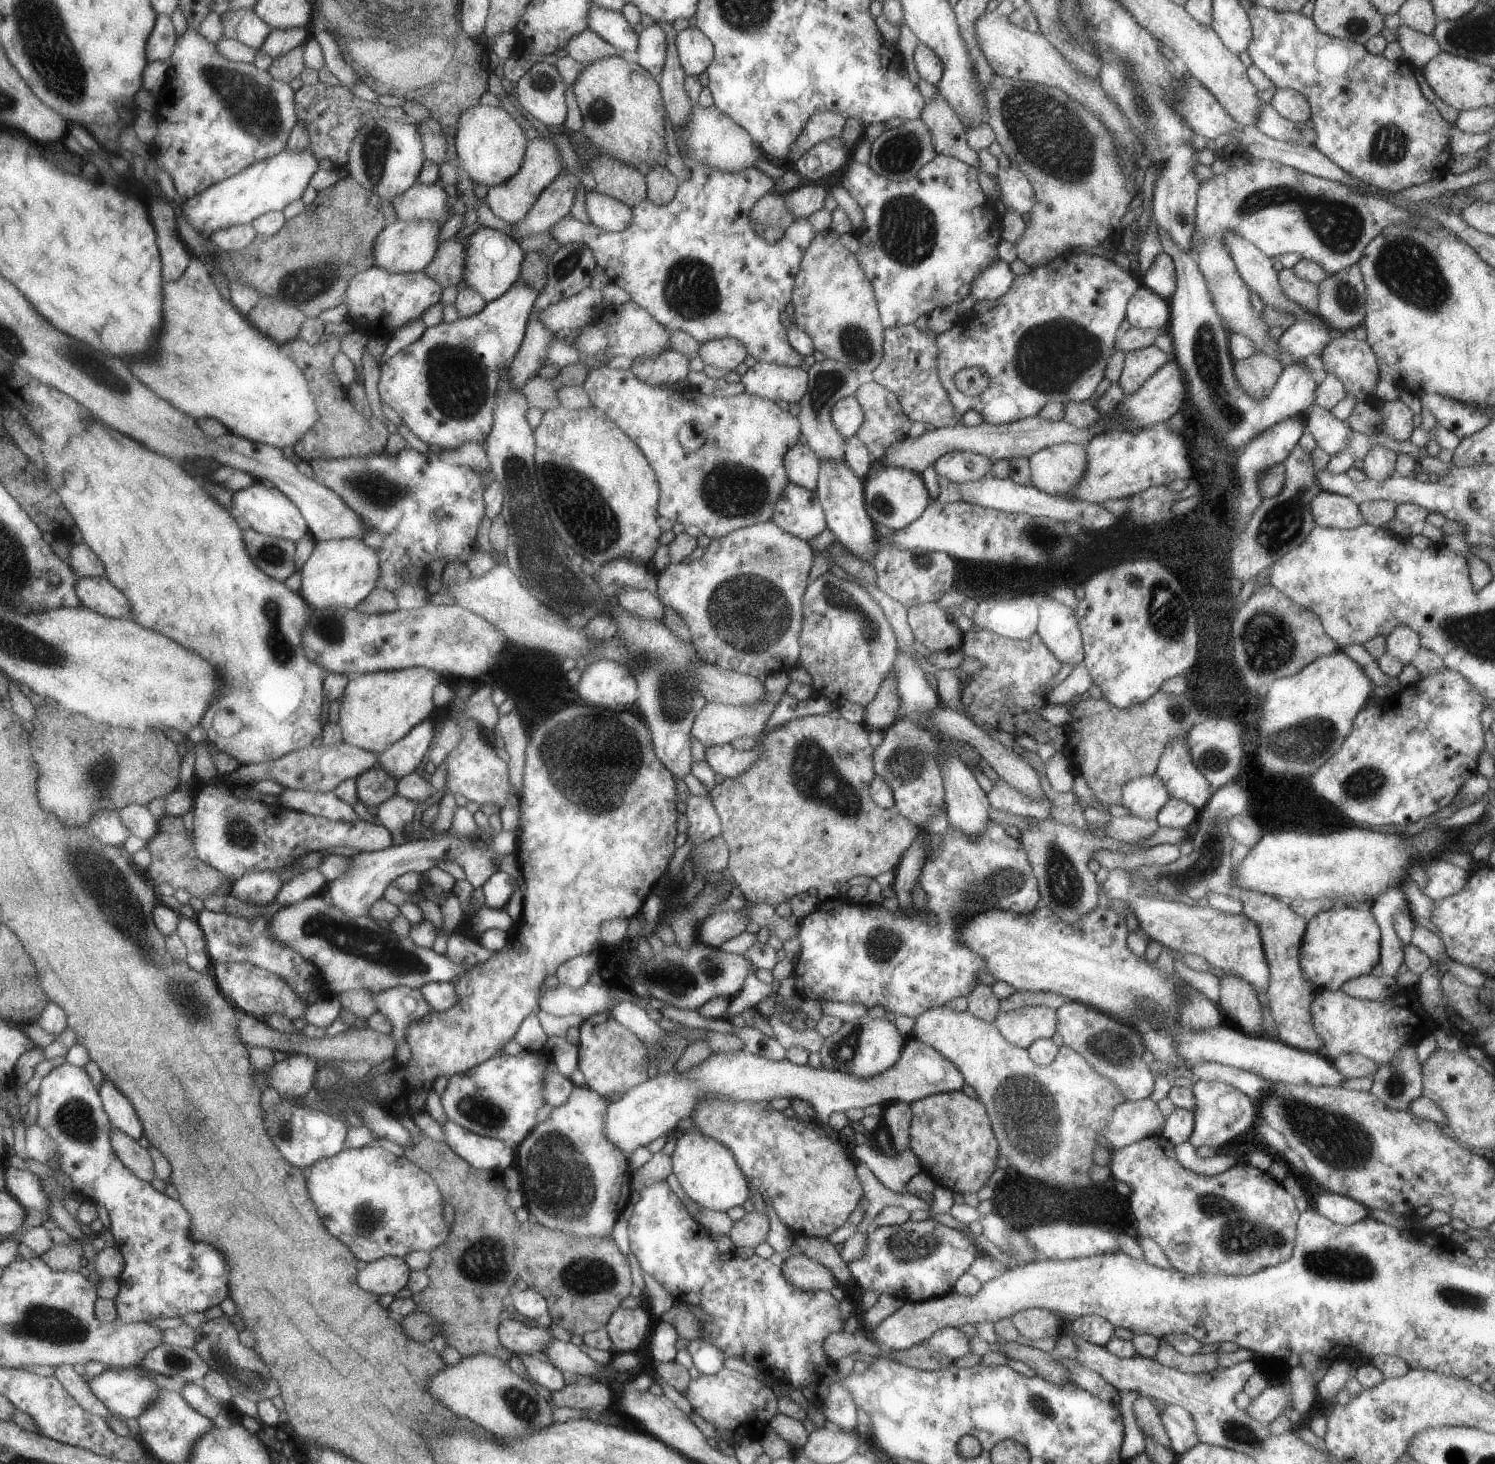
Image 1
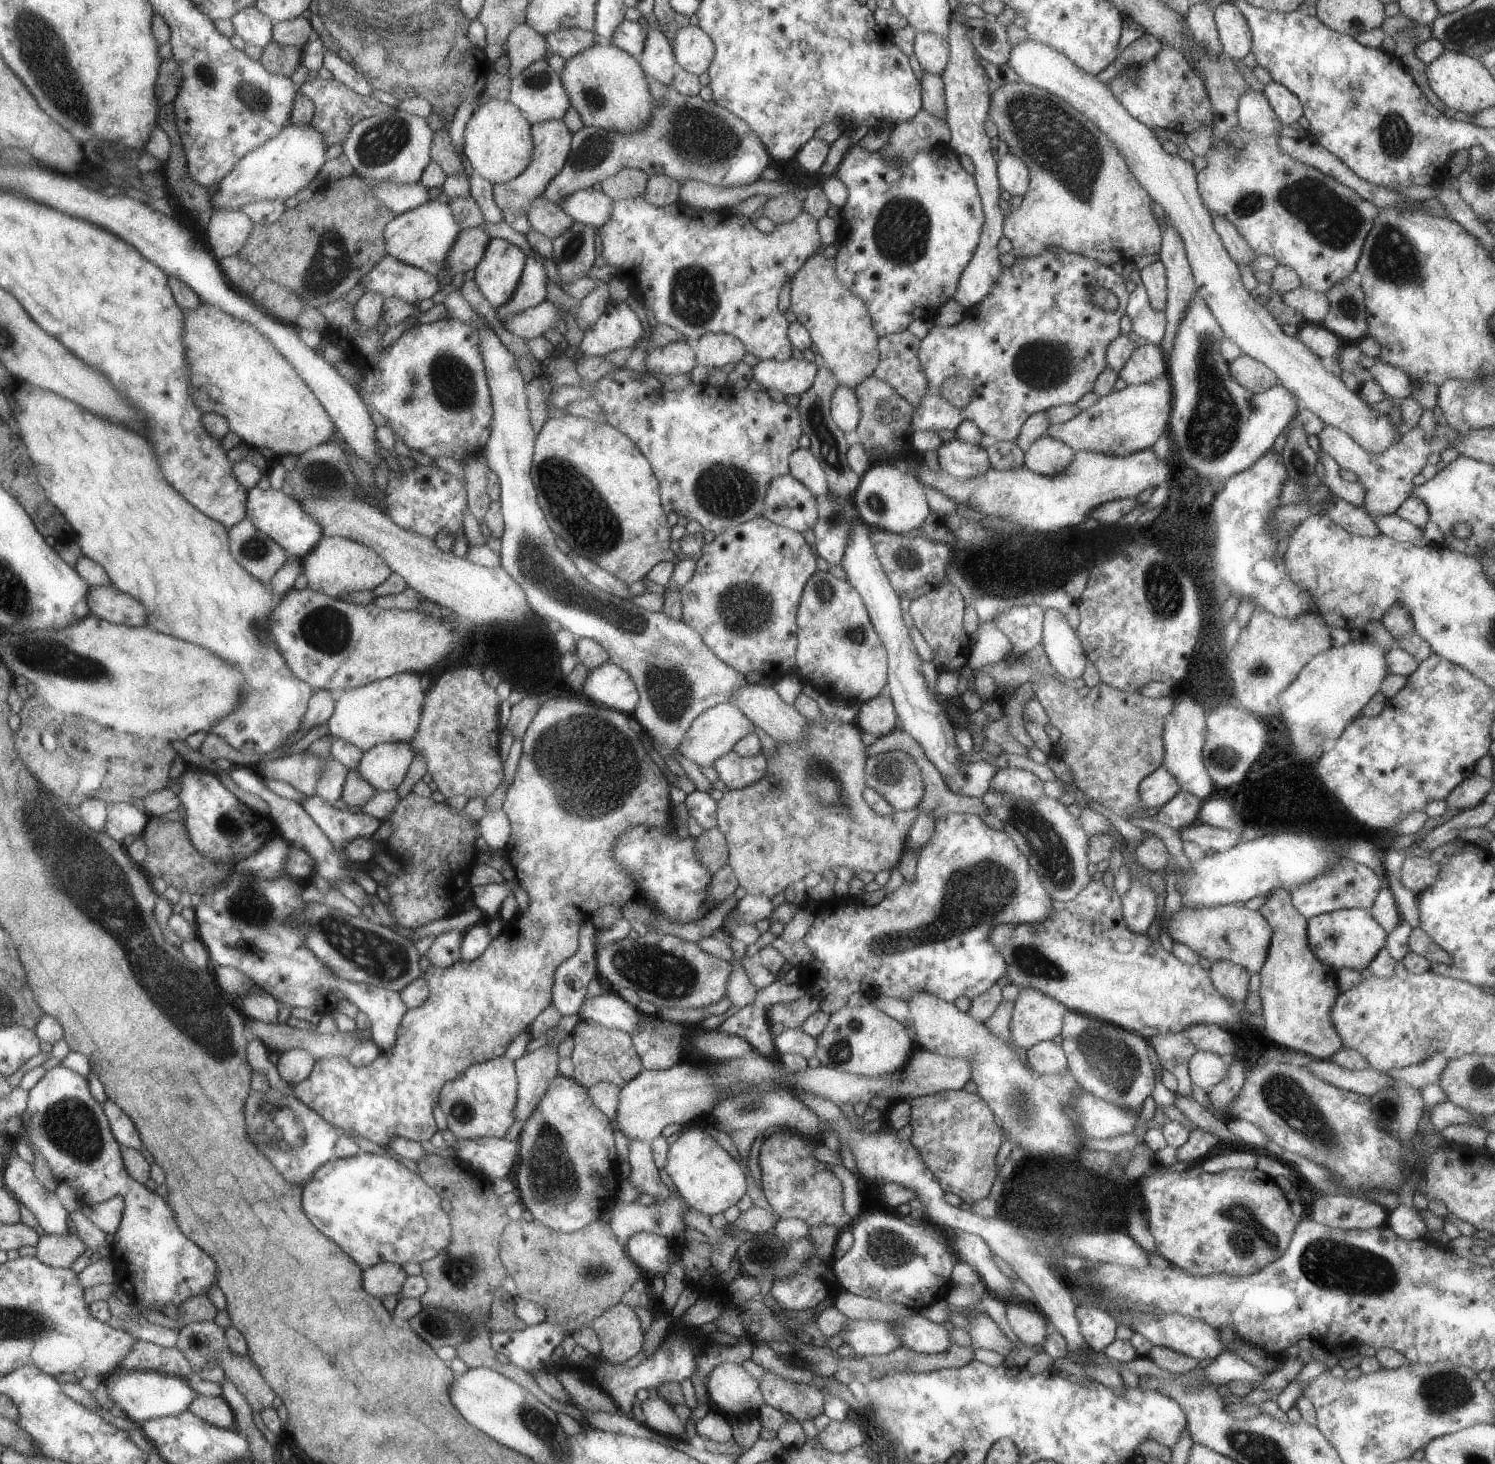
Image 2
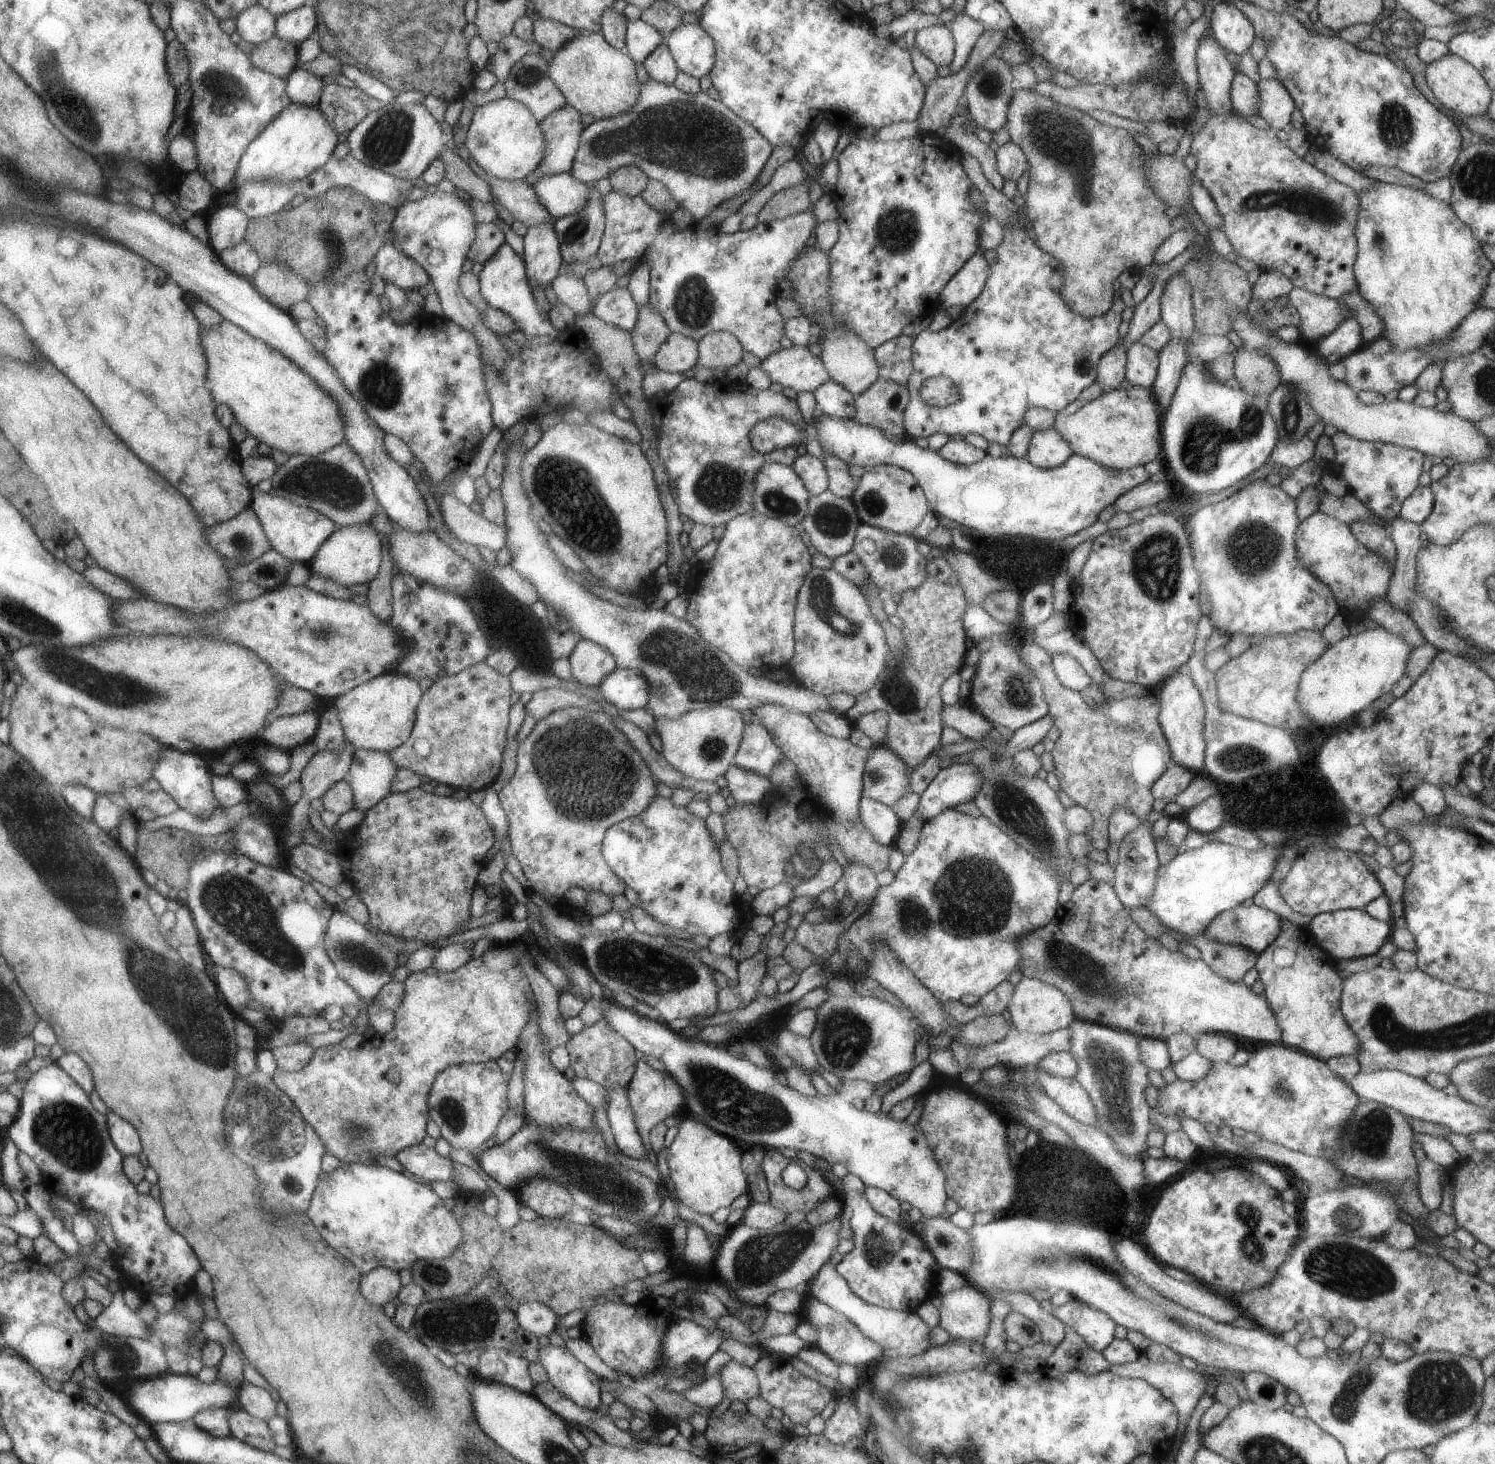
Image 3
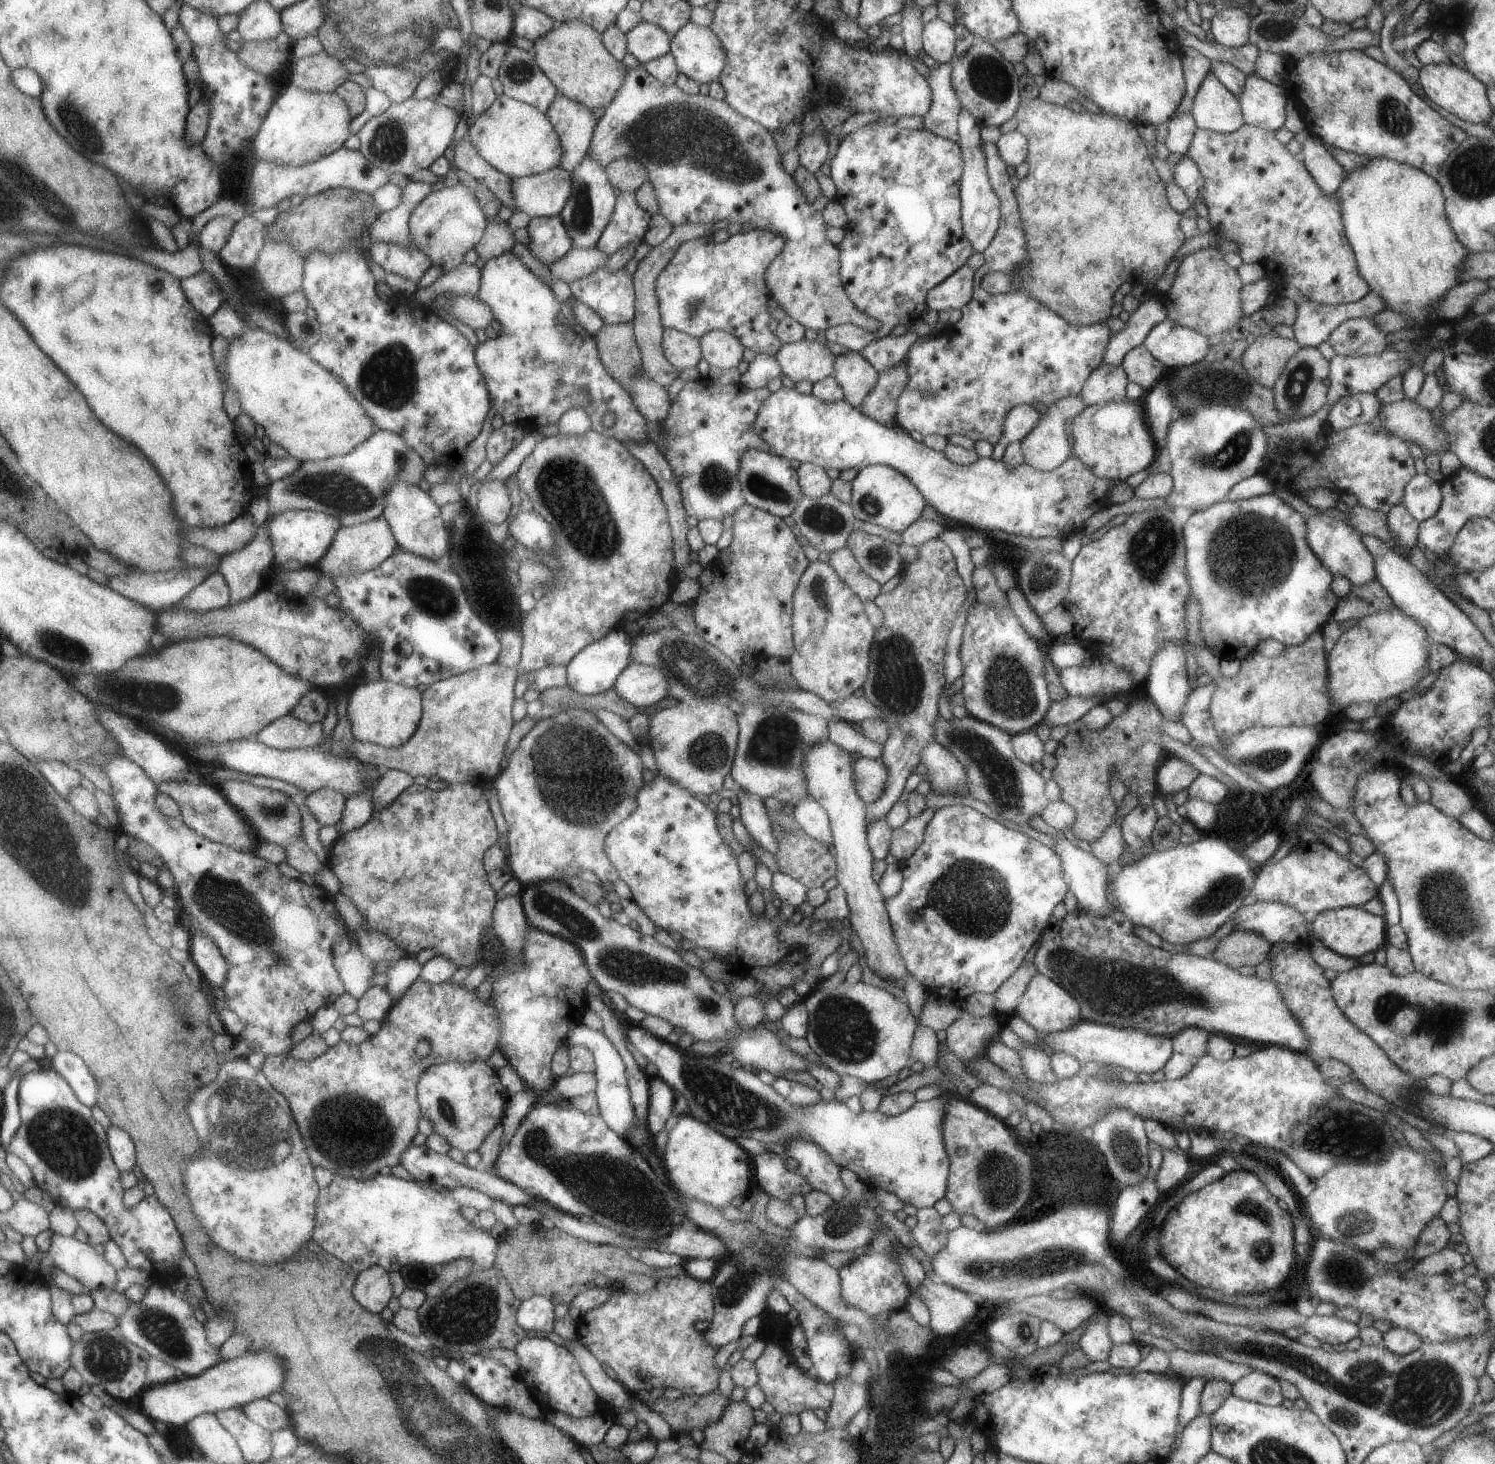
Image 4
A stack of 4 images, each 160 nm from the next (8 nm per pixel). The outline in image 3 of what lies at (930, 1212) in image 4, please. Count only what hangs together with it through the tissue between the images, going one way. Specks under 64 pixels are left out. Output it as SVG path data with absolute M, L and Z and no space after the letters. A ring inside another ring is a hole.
M942 1216L923 1217L923 1243L928 1246L940 1268L960 1272L970 1268L972 1254L972 1236L968 1230L955 1226L949 1218Z

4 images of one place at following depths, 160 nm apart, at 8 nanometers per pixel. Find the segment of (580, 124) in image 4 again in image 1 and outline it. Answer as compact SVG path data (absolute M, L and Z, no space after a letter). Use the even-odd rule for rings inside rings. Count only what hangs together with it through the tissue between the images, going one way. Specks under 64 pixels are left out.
M547 136L529 140L521 169L510 180L488 189L486 202L489 208L500 220L508 224L523 221L532 205L538 200L538 195L559 175L561 163L557 145Z

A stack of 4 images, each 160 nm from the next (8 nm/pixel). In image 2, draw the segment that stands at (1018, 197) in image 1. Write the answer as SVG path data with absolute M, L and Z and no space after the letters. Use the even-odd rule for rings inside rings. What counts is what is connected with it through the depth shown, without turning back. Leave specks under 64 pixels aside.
M1010 151L1000 158L997 157L997 175L1002 190L1007 190L1012 197L1024 196L1028 192L1028 167Z

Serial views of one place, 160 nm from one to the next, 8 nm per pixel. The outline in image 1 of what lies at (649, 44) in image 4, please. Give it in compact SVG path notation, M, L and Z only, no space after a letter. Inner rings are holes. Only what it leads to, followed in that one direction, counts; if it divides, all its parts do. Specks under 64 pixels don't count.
M592 3L587 16L588 29L621 51L634 52L638 48L639 28L634 28L622 11L615 11Z

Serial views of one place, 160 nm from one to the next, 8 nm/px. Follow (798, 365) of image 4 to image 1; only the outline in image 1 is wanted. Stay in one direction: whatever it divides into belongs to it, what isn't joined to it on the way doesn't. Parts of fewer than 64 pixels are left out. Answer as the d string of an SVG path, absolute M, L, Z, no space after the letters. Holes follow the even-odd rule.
M758 362L741 376L745 391L763 399L800 402L806 392L809 374L801 367L785 367Z

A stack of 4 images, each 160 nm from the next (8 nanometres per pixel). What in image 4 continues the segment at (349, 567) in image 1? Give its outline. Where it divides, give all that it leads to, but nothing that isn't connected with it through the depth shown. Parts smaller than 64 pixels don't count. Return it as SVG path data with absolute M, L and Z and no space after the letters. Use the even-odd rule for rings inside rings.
M383 516L351 527L341 526L334 534L326 554L319 558L316 567L320 568L324 575L331 577L360 574L376 568L389 556L392 556L396 545L397 542L390 530L390 525Z

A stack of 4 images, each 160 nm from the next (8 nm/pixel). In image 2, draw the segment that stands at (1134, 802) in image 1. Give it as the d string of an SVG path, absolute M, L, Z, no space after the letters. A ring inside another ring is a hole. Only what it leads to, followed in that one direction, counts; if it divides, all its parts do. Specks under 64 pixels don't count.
M1162 765L1140 782L1137 791L1141 803L1147 809L1164 806L1180 790L1178 781Z

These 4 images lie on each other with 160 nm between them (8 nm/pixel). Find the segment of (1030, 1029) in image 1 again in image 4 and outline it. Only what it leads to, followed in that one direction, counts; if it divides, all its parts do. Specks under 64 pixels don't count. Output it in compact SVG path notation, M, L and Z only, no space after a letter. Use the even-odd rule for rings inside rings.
M1040 973L1034 974L1020 997L1014 1014L1023 1018L1034 1030L1044 1033L1055 1033L1073 1027L1083 1020L1081 1010L1076 999L1062 988L1056 981Z

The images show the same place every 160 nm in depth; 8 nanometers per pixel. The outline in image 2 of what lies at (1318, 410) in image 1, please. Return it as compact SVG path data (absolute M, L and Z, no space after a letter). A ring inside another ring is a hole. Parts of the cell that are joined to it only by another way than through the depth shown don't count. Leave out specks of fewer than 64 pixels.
M1443 422L1438 424L1434 432L1426 438L1427 435L1421 427L1408 428L1399 441L1392 443L1380 454L1372 454L1364 450L1349 434L1334 425L1326 425L1317 436L1322 452L1332 456L1341 469L1355 472L1358 475L1358 483L1365 486L1363 508L1370 516L1376 517L1395 513L1410 497L1409 494L1414 486L1412 478L1421 473L1422 468L1428 463L1429 454L1434 452L1441 454L1448 447L1456 447L1462 437L1460 433L1457 435Z

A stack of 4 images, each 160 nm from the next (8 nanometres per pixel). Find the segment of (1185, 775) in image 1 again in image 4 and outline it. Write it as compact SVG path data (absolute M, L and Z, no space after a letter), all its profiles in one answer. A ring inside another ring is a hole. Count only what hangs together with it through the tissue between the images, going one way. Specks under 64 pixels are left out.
M1165 643L1155 654L1149 676L1142 686L1148 698L1154 701L1154 704L1159 708L1164 721L1172 720L1172 722L1181 722L1183 706L1186 706L1187 698L1193 691L1184 655L1187 648L1181 643Z

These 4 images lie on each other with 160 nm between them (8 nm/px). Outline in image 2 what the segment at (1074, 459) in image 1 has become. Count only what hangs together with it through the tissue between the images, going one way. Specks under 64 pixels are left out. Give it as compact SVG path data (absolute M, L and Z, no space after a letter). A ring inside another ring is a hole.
M1048 435L1037 438L1025 452L1025 466L1047 477L1062 474L1077 452Z

